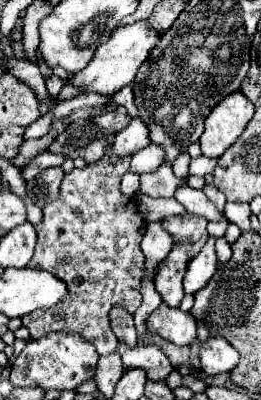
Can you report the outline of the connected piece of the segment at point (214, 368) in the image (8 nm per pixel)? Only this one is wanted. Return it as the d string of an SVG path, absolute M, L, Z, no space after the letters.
M208 338L200 350L202 372L214 376L230 372L238 364L238 352L224 338Z

